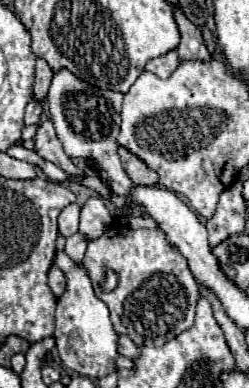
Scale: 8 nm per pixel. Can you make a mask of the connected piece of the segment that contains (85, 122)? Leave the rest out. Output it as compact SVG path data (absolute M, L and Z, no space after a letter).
M66 68L54 72L50 90L48 90L48 106L54 128L58 128L58 138L64 146L64 152L70 158L84 158L93 161L100 172L100 178L106 178L110 190L116 194L128 194L134 186L118 156L116 136L120 132L120 108L122 94L112 90L100 90L96 86L86 84L84 80L72 76Z

